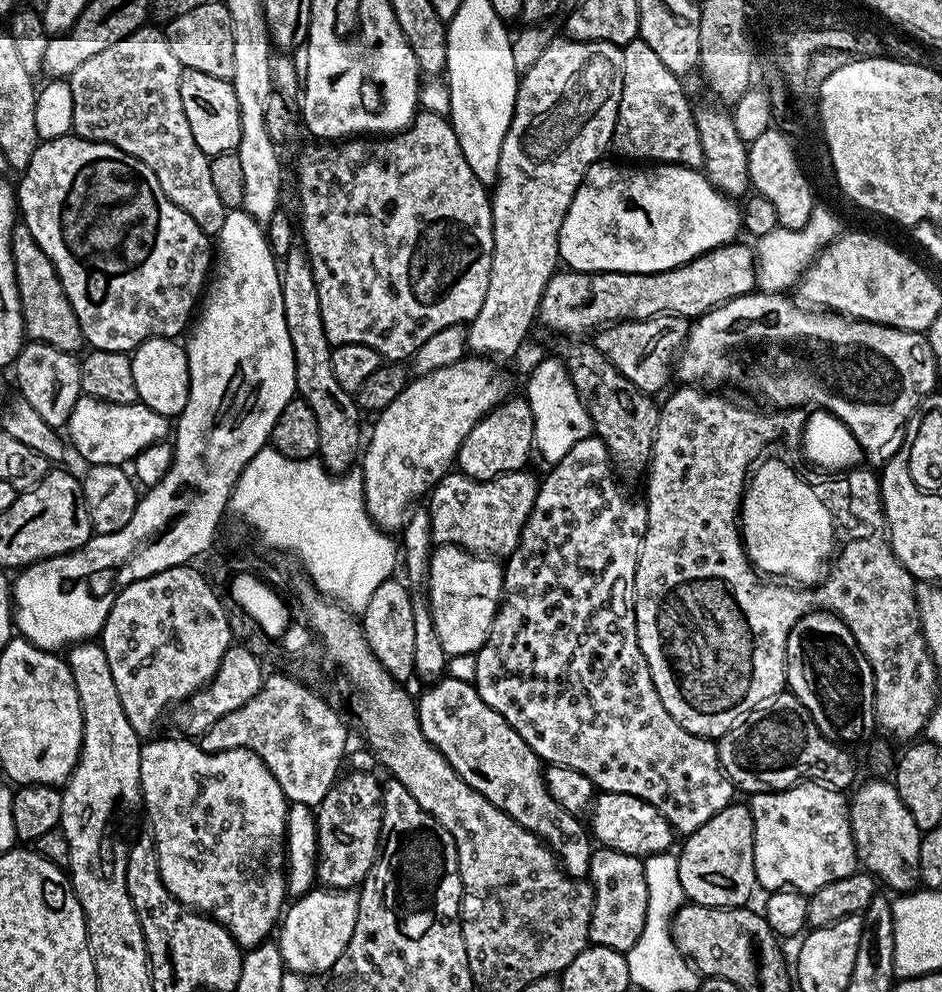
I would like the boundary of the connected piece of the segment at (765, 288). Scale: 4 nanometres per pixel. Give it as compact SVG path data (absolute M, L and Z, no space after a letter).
M813 207L810 218L806 218L806 226L801 228L775 228L770 234L759 237L754 244L756 261L756 288L762 292L787 293L799 285L800 277L812 265L814 257L830 242L841 235L840 220L828 208Z

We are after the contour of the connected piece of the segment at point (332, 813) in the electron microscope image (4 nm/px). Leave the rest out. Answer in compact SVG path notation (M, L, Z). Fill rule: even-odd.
M349 771L350 774L341 775L332 789L322 798L322 802L315 809L317 828L317 862L316 880L326 888L355 889L364 883L368 872L374 866L376 854L380 851L380 831L384 821L384 790L381 781L372 777L371 771Z

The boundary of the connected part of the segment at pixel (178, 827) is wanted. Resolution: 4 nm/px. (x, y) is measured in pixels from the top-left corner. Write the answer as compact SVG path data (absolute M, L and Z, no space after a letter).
M152 738L140 746L140 795L142 797L142 808L148 811L148 824L152 827L151 839L156 846L156 861L162 882L178 902L182 902L192 911L212 917L218 921L223 928L228 929L234 939L247 950L256 948L265 943L268 936L273 935L274 929L282 919L282 913L286 908L286 893L288 884L286 877L286 853L285 836L287 834L287 814L290 801L282 794L282 786L278 786L278 778L270 774L270 770L249 748L235 748L225 752L207 752L202 750L199 743L192 738L176 738L180 740L160 740Z

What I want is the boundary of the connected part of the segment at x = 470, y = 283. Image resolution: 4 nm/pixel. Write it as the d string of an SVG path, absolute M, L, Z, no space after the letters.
M425 110L417 111L417 114L408 127L403 132L397 132L383 138L345 138L339 142L308 142L300 152L300 157L296 160L296 196L300 199L300 220L298 216L298 232L302 237L302 246L308 252L310 266L314 270L314 282L318 282L318 302L322 302L322 326L326 326L326 338L332 345L337 344L361 344L370 346L378 350L381 358L388 362L407 361L438 330L446 330L446 326L455 324L467 325L482 310L482 301L486 299L486 286L490 286L490 262L492 261L492 251L494 250L494 234L492 233L492 202L489 189L478 178L474 178L474 170L470 170L466 157L462 155L462 146L458 146L458 134L454 134L452 122L448 116L440 116L437 113Z

